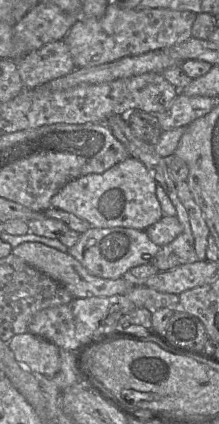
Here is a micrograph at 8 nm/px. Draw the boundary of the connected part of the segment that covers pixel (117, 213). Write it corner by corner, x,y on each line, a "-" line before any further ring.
130,156
103,173
87,174
68,182
51,198
51,208
72,213
94,228
125,227
145,231
163,217
156,195
157,184
144,164

